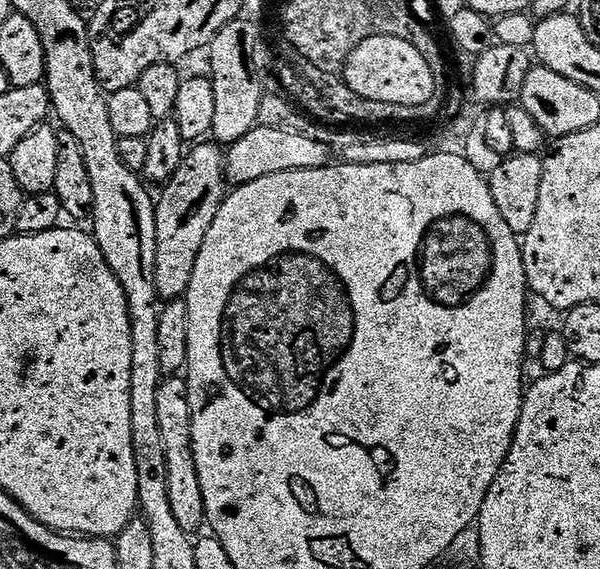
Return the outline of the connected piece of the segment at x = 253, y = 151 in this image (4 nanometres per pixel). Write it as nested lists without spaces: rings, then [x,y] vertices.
[[[257,126],[250,130],[238,142],[227,149],[224,157],[224,175],[232,186],[258,182],[258,178],[266,178],[270,174],[282,174],[294,170],[310,170],[311,168],[327,168],[330,163],[331,148],[316,139],[283,128],[265,128]]]

